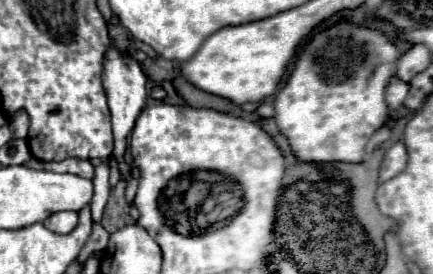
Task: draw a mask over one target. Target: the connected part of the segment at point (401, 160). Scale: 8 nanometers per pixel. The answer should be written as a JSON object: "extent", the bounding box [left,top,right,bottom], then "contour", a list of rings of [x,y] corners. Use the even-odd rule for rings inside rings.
{"extent":[380,141,408,183],"contour":[[[396,141],[384,155],[382,167],[380,167],[380,183],[396,177],[400,171],[404,171],[408,163],[408,151],[402,141]]]}

